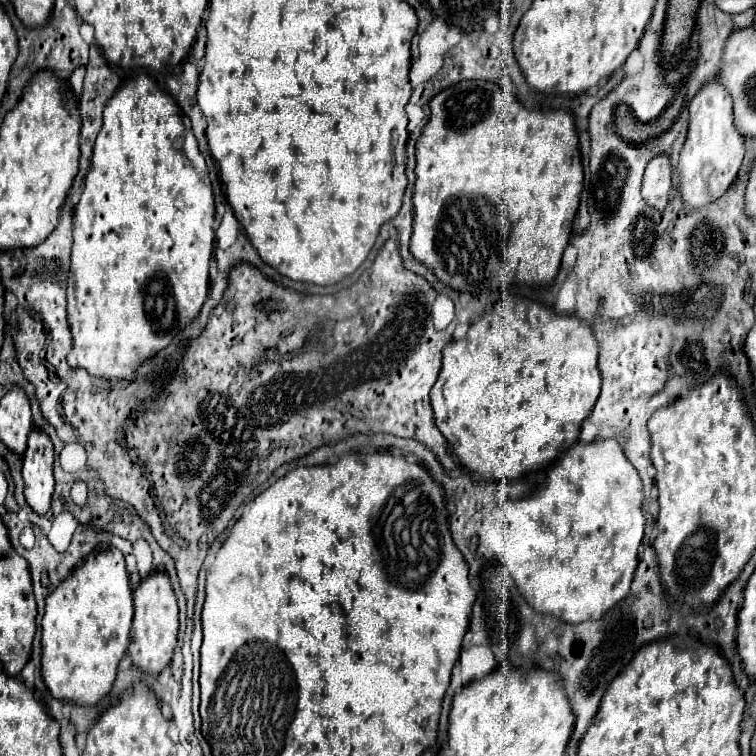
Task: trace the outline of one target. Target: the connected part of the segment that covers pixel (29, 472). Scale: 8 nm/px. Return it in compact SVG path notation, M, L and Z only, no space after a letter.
M33 430L23 454L25 500L37 512L45 514L53 494L53 442L43 430Z

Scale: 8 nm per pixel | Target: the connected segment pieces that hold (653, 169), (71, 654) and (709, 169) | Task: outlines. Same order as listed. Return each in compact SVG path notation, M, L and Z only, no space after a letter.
M657 154L651 158L651 162L645 168L643 176L643 198L649 206L663 210L669 202L669 192L671 192L671 160L665 154Z
M117 548L91 552L91 556L45 598L45 616L41 620L41 674L53 698L95 706L109 694L117 664L129 646L131 616L133 598L123 554Z
M715 74L707 80L695 98L689 102L689 132L679 158L681 194L687 210L699 210L717 200L737 178L741 160L745 154L743 136L733 122L733 102L727 88L721 84L721 76Z

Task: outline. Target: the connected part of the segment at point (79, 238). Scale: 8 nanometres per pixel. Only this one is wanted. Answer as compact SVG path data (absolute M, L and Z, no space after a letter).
M139 74L127 82L123 82L115 94L109 98L103 110L103 128L97 136L93 156L91 156L91 170L85 178L85 190L81 200L75 208L75 222L73 222L73 250L71 250L71 272L67 282L67 316L73 332L73 350L69 352L67 360L73 368L85 368L93 376L101 376L107 380L133 380L135 368L149 360L155 352L163 350L179 330L183 330L201 310L207 298L207 282L209 282L209 258L213 252L213 218L215 218L215 200L209 180L209 170L205 158L197 148L197 140L191 132L191 120L183 114L179 104L159 88L147 74Z

